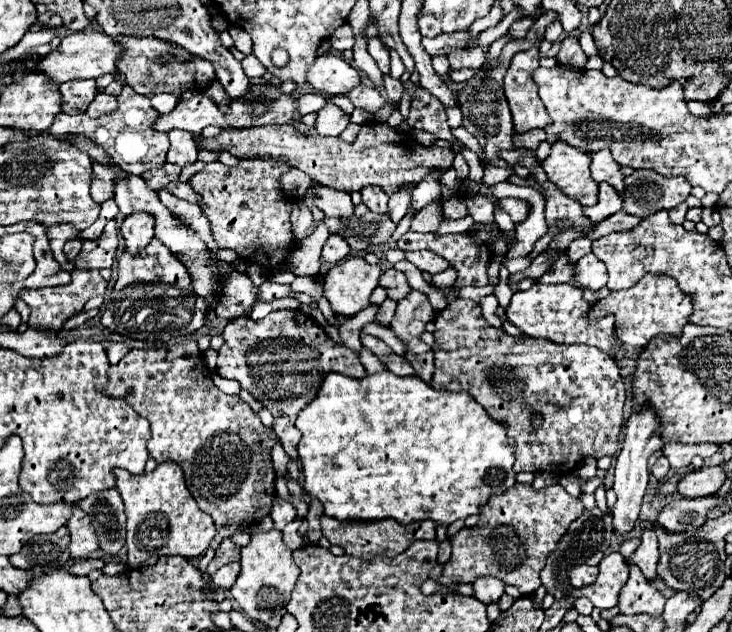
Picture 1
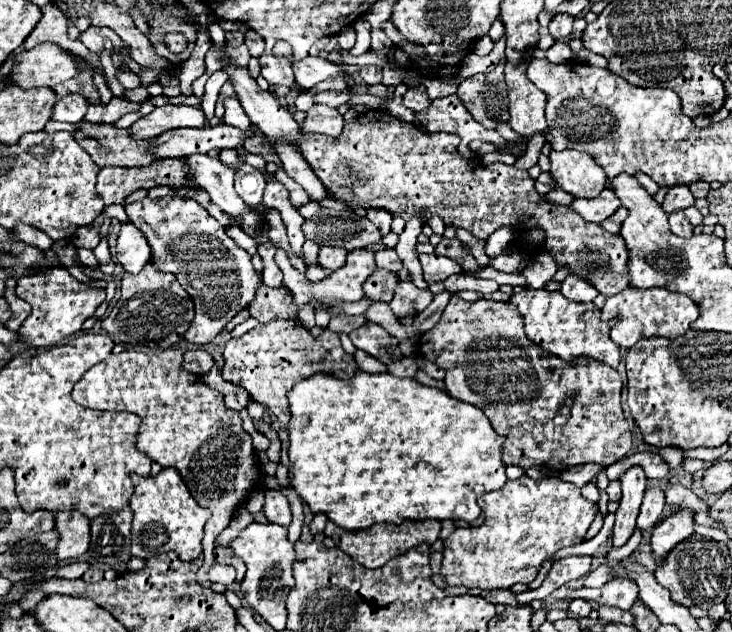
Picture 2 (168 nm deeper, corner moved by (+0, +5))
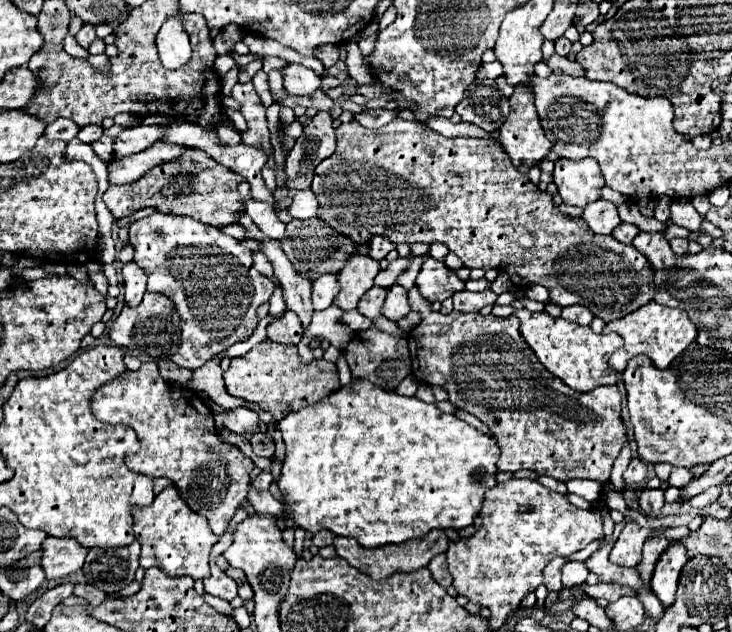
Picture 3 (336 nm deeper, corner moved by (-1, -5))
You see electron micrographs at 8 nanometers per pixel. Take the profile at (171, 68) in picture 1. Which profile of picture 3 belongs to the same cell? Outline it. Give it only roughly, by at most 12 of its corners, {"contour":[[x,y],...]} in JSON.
{"contour":[[84,24],[76,40],[82,48],[88,48],[94,38],[94,26]]}

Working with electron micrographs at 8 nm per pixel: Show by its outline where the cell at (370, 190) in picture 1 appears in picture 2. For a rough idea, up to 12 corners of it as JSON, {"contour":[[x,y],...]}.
{"contour":[[369,210],[367,218],[381,236],[391,232],[393,216],[383,210]]}

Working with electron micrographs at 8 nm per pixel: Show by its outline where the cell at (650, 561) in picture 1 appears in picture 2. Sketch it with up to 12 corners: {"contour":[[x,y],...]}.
{"contour":[[647,488],[637,528],[651,528],[665,506],[665,492]]}

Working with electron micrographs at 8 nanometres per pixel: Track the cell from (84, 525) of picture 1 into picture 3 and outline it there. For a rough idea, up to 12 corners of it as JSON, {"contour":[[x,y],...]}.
{"contour":[[52,538],[42,544],[48,580],[82,568],[88,548],[76,538]]}

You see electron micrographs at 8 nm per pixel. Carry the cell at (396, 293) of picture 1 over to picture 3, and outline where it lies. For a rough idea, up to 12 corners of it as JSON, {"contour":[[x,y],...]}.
{"contour":[[372,286],[358,302],[358,312],[378,318],[386,288]]}

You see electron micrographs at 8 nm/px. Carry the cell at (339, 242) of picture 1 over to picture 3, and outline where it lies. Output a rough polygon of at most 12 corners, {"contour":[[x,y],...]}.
{"contour":[[338,274],[312,282],[314,310],[328,308],[338,294]]}

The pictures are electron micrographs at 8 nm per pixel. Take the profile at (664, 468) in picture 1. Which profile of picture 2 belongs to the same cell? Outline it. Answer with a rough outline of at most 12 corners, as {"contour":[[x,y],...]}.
{"contour":[[635,452],[607,468],[609,480],[619,480],[633,466],[647,478],[663,480],[667,464],[657,452]]}

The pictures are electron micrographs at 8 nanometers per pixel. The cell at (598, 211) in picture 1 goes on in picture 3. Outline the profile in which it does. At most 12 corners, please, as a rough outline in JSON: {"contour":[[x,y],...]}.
{"contour":[[588,204],[582,218],[594,234],[610,234],[620,224],[616,204]]}

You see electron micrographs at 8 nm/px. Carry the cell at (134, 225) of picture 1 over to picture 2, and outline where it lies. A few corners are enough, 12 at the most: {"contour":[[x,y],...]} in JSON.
{"contour":[[131,222],[121,226],[117,262],[139,274],[151,248]]}

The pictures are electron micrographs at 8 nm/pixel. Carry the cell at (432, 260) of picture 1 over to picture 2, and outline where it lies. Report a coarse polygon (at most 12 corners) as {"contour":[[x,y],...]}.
{"contour":[[419,254],[429,284],[463,272],[455,260],[439,254]]}

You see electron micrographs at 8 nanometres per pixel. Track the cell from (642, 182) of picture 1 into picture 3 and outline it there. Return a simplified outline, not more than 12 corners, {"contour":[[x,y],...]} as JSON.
{"contour":[[678,198],[670,206],[670,222],[700,230],[702,216],[690,198]]}

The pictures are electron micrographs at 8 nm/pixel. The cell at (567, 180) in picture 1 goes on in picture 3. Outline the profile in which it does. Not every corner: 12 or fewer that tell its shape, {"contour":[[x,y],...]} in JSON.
{"contour":[[594,158],[556,160],[554,184],[568,206],[602,196],[604,178]]}

